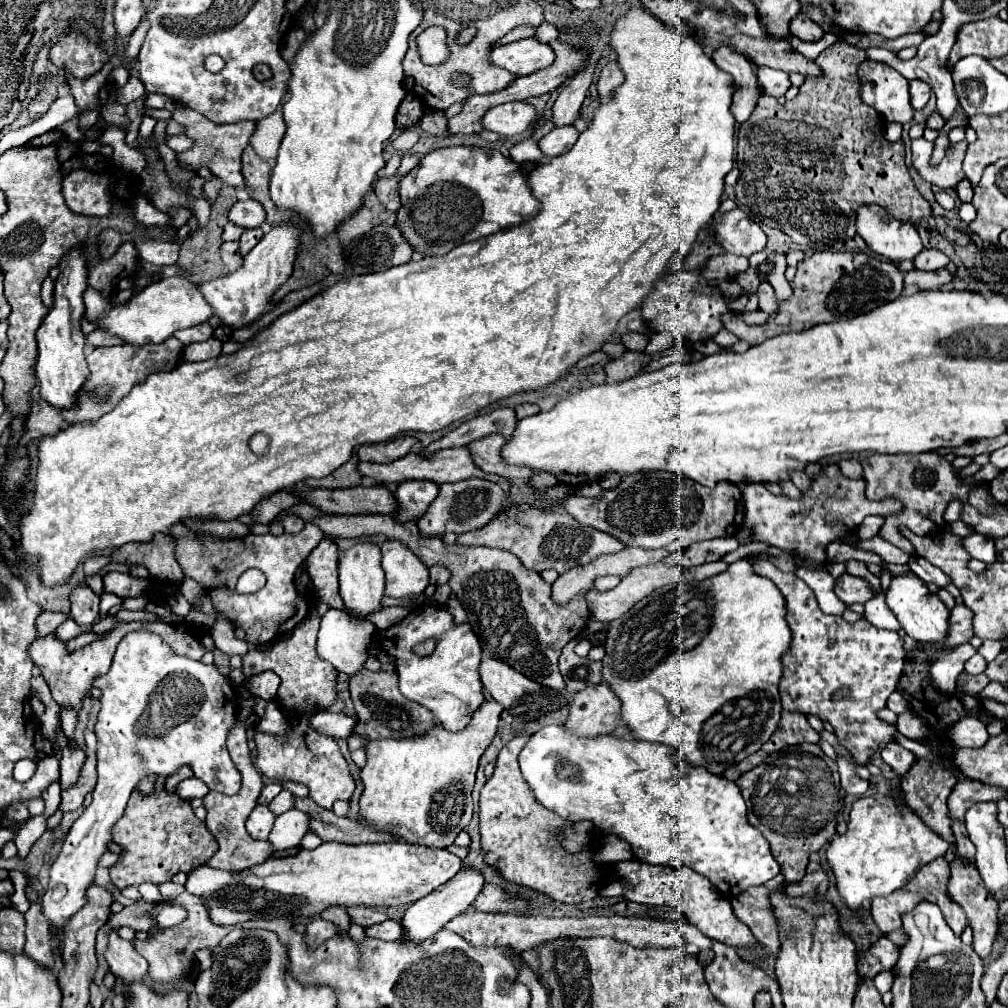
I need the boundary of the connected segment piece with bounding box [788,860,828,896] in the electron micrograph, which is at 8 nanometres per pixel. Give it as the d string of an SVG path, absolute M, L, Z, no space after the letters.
M810 860L806 878L800 884L790 884L788 894L804 896L804 894L826 894L828 890L828 874L824 872L822 864L818 860Z

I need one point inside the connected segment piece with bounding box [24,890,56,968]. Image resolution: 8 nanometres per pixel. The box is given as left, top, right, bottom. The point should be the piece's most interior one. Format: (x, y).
(38, 946)

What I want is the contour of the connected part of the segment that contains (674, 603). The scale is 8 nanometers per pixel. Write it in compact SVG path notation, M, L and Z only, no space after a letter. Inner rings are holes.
M738 560L730 564L730 570L724 574L718 574L716 578L708 578L704 582L692 582L692 584L682 584L682 586L666 586L654 590L648 598L640 600L638 604L628 610L628 614L620 616L610 624L606 630L606 656L602 658L604 664L604 680L612 688L612 692L620 700L620 710L622 710L622 722L628 726L632 736L636 740L646 740L646 742L660 742L676 750L680 756L680 762L684 766L704 766L712 774L724 774L728 768L740 764L744 758L750 754L758 752L762 744L766 744L772 736L772 732L778 726L780 720L780 694L778 694L778 680L782 674L780 666L780 654L786 652L788 642L790 642L790 630L788 624L784 622L784 598L780 590L768 580L752 574L752 564L748 560ZM760 694L760 714L750 708L750 704L756 704L752 696Z

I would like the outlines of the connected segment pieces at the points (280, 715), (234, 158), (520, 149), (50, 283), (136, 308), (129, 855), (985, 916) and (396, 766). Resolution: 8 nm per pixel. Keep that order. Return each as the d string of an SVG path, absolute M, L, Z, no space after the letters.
M272 700L272 702L266 704L266 714L260 718L260 722L256 724L256 728L262 730L262 732L266 732L266 734L284 734L286 732L284 712L276 704L276 700Z
M180 106L180 108L172 114L172 119L176 120L178 124L182 124L184 130L186 130L186 136L190 136L190 138L196 142L192 150L180 154L180 160L182 160L184 164L190 164L190 166L194 166L194 168L205 166L212 174L220 176L226 184L230 184L230 186L240 186L240 188L244 186L244 176L242 176L242 172L240 172L240 168L242 168L240 158L242 158L242 150L248 146L250 136L252 136L254 130L256 130L256 122L244 120L244 122L236 122L236 124L216 124L216 122L204 118L202 114L198 114L198 112L194 112L194 110L188 110L186 106Z
M526 138L524 142L512 146L510 158L512 158L514 162L518 162L518 164L522 164L522 162L540 162L540 160L544 160L544 154L542 154L542 150L538 148L538 142L536 142L536 140Z
M50 277L46 278L46 280L44 280L42 284L41 299L44 305L49 309L53 305L54 287L55 287L55 281L52 280Z
M182 276L162 278L160 282L150 284L140 294L130 298L128 304L114 304L110 298L104 298L94 288L88 288L82 298L86 306L86 316L90 320L98 320L100 328L106 328L108 332L124 338L126 342L136 342L136 344L148 344L148 342L160 344L180 328L190 328L208 322L214 312L212 306L202 296L202 292L198 290L198 284Z
M134 790L124 816L114 824L112 840L124 848L120 860L110 868L110 878L118 890L140 886L142 882L164 884L170 882L176 872L190 874L206 862L218 846L206 824L196 818L190 800L182 800L178 794L166 790L154 790L148 796Z
M958 854L950 860L950 880L948 880L948 886L946 886L946 894L948 894L948 898L952 902L956 902L966 912L968 924L972 926L972 932L974 932L972 948L976 950L976 954L982 960L986 960L990 950L992 950L994 936L998 932L998 900L984 886L982 876L980 876L980 872L978 872L974 862L968 862L968 860L960 858Z
M486 696L472 720L460 732L450 732L434 722L432 730L412 738L384 738L366 746L366 766L362 768L364 792L360 814L376 830L388 830L404 842L448 848L460 830L472 820L472 788L478 760L490 746L502 706Z

